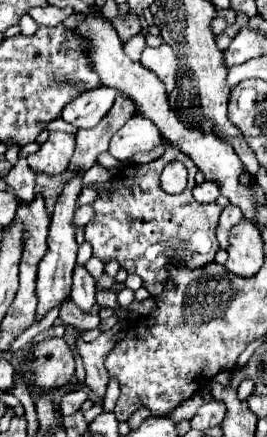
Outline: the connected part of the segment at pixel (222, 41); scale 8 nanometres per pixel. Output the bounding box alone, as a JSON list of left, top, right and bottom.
[216,25,238,51]

